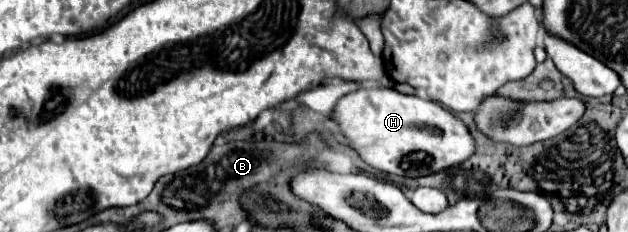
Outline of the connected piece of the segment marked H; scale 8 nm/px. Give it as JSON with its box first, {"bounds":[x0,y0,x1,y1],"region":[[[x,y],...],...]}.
{"bounds":[334,88,476,178],"region":[[[360,88],[342,96],[334,118],[340,132],[352,142],[366,164],[376,170],[420,178],[466,162],[476,152],[476,140],[468,126],[438,102],[400,94],[394,88]]]}

